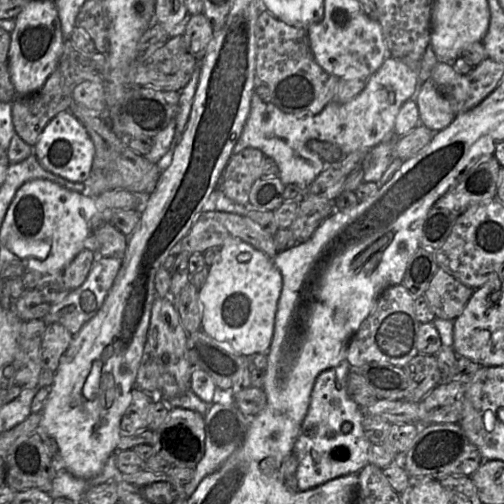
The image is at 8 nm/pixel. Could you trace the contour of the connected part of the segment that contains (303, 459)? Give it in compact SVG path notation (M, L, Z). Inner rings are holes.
M348 361L321 372L314 384L308 412L302 422L293 452L298 459L296 477L300 491L307 491L330 480L357 474L369 464L371 442L363 430L364 410L347 393Z

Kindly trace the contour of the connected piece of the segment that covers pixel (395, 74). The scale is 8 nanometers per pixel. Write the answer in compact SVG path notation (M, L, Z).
M387 57L382 66L372 74L366 82L363 91L353 100L347 103L339 103L332 100L317 114L291 114L286 113L274 104L263 102L257 93L252 94L250 112L240 138L235 144L232 155L245 148L257 148L265 157L275 161L279 168L278 178L284 185L296 184L302 190L307 190L317 176L325 169L326 163L318 154L307 147L311 139L331 142L339 146L344 155L354 151L369 151L379 145L391 134L394 134L394 126L397 114L401 106L411 99L415 92L418 80L418 72L404 64L400 59Z

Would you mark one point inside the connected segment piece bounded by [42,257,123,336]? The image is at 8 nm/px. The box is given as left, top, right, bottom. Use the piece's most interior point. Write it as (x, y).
(81, 304)

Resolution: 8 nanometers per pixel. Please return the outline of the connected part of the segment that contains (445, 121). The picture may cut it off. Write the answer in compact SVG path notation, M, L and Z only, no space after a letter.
M431 79L422 84L416 104L420 124L433 132L439 132L448 127L456 116L449 101Z

